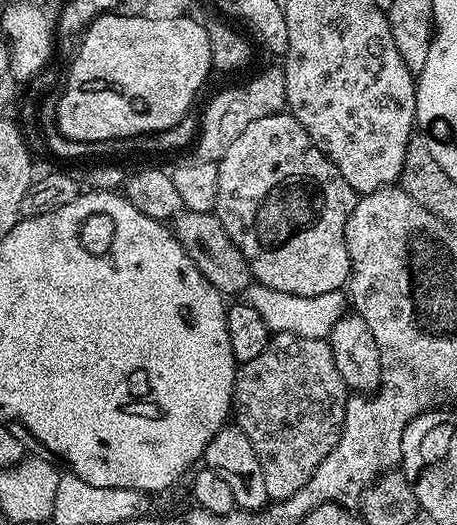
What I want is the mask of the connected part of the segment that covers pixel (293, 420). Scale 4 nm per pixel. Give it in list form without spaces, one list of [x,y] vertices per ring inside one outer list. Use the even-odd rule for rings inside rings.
[[[275,333],[270,336],[267,347],[263,347],[256,359],[240,362],[233,384],[231,413],[243,435],[251,439],[251,447],[262,454],[259,467],[263,467],[263,483],[267,483],[270,502],[282,501],[295,495],[295,491],[299,491],[299,487],[303,487],[303,483],[315,475],[319,463],[331,455],[335,443],[339,443],[341,438],[345,408],[350,396],[350,390],[346,388],[343,377],[335,367],[329,342],[325,339],[316,341],[294,333]]]

